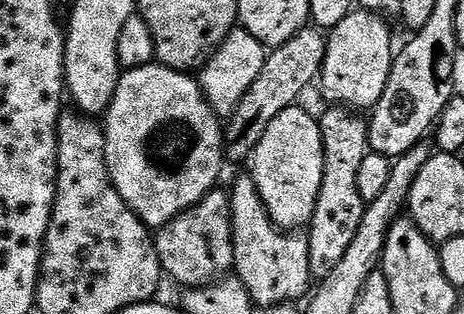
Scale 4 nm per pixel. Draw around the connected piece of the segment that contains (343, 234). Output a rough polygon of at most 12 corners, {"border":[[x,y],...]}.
{"border":[[319,115],[322,188],[306,230],[312,277],[346,254],[366,205],[368,118]]}

